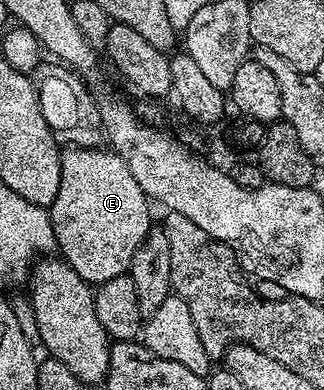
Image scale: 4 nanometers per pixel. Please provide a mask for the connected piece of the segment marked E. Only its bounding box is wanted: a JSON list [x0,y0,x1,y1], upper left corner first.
[50,147,154,286]

